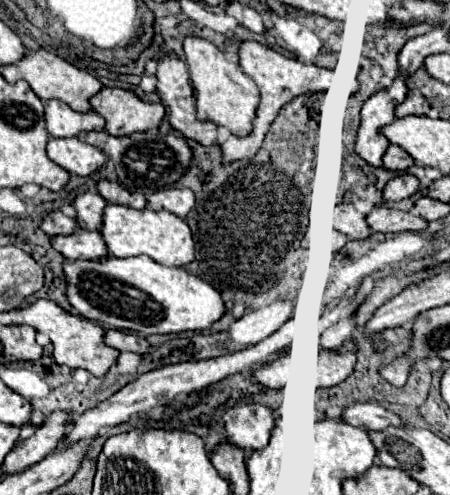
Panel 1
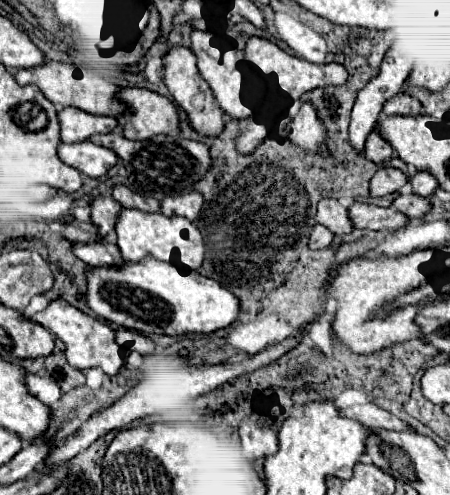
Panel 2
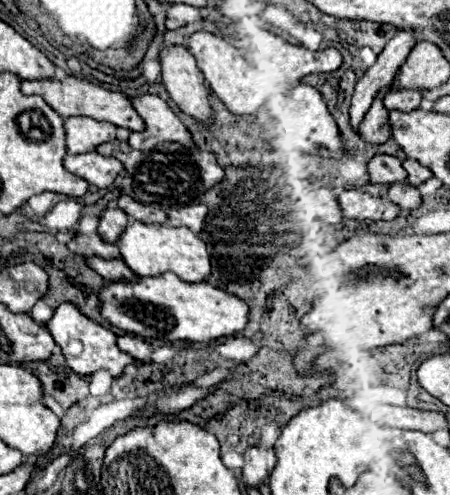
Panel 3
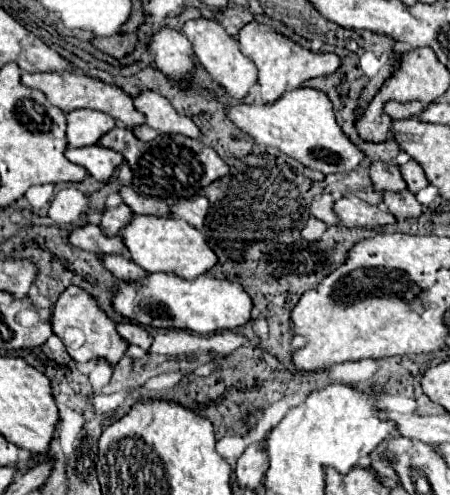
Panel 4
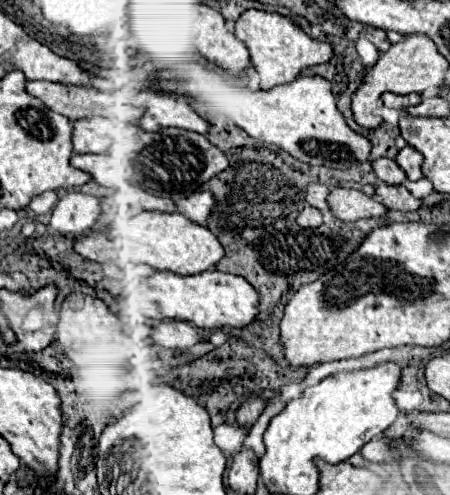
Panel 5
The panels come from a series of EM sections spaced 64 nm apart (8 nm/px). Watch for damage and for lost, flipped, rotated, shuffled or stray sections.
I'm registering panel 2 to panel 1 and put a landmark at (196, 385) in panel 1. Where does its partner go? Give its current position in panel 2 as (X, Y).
(207, 387)

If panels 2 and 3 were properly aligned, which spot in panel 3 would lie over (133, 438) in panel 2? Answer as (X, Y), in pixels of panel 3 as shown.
(135, 447)

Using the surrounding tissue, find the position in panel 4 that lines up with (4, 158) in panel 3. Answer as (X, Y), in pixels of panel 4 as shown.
(2, 149)

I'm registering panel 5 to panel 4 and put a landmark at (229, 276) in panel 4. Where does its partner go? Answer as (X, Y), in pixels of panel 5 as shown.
(228, 269)

